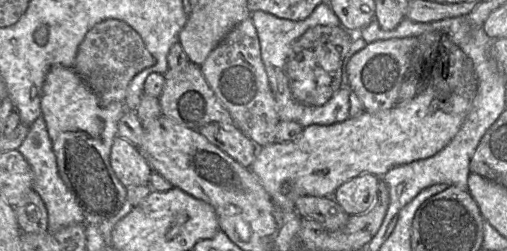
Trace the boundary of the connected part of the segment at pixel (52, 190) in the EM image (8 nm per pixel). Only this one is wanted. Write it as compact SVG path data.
M41 115L29 127L27 136L17 150L31 167L33 172L33 189L39 194L46 206L48 214L47 231L55 233L70 225L84 223L83 213L74 195L59 175L52 144L44 118Z

